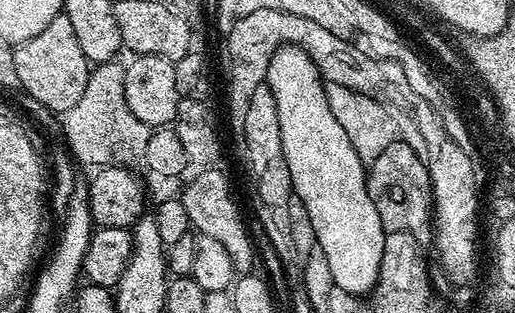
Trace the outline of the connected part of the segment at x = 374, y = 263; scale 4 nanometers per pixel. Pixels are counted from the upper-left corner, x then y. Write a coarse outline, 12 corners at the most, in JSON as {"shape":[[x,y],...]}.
{"shape":[[303,47],[264,80],[335,285],[373,292],[387,232]]}

